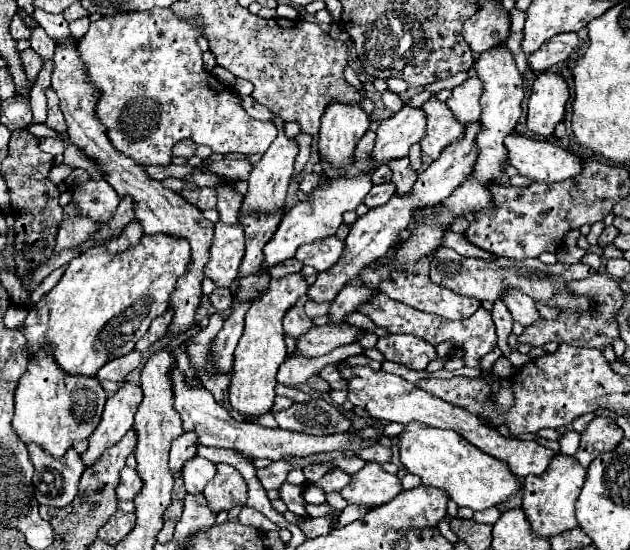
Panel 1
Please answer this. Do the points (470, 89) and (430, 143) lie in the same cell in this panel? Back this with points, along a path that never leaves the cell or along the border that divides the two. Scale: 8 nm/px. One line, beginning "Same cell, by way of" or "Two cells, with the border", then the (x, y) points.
Two cells, with the border (446, 102), (447, 106), (449, 107), (449, 110), (453, 112), (453, 116), (455, 116), (455, 118), (461, 124), (464, 124), (466, 127)

